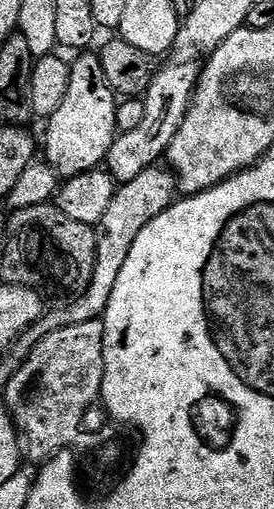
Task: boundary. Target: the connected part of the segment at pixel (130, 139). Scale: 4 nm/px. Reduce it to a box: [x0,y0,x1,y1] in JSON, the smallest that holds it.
[107,63,201,184]

